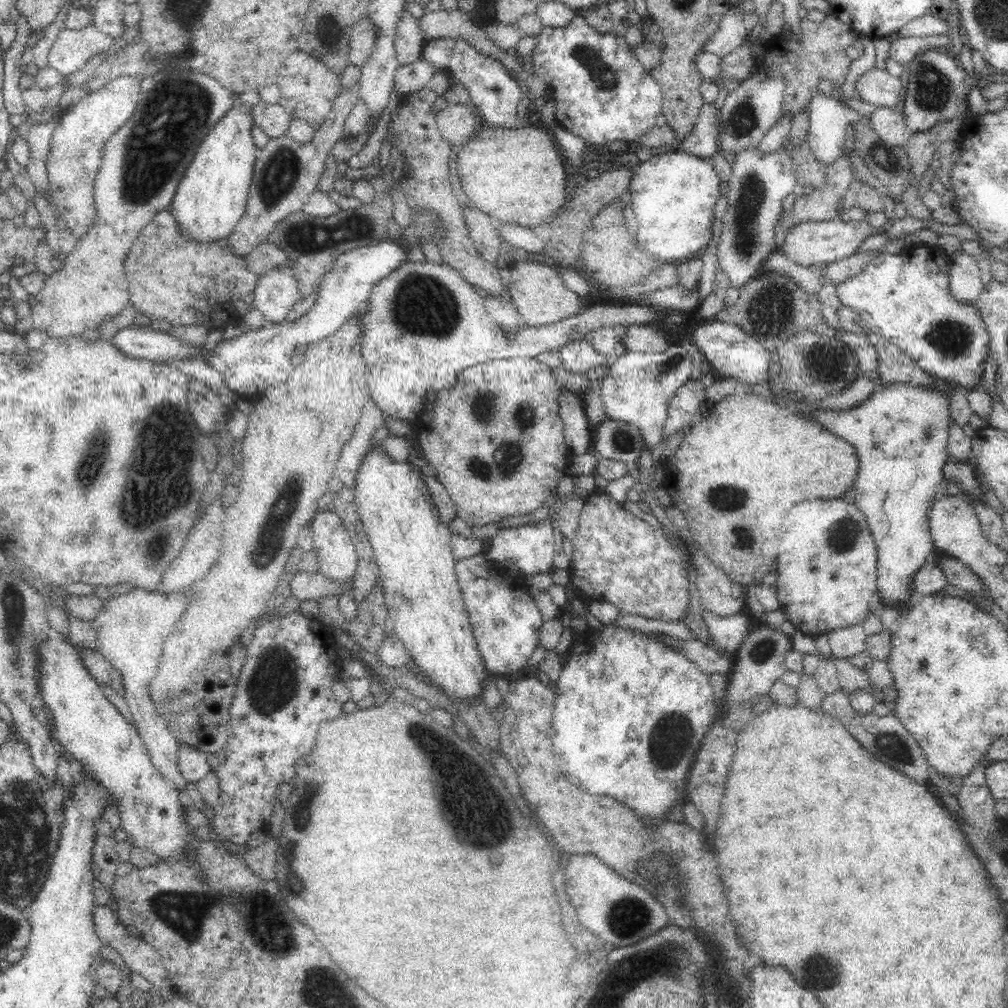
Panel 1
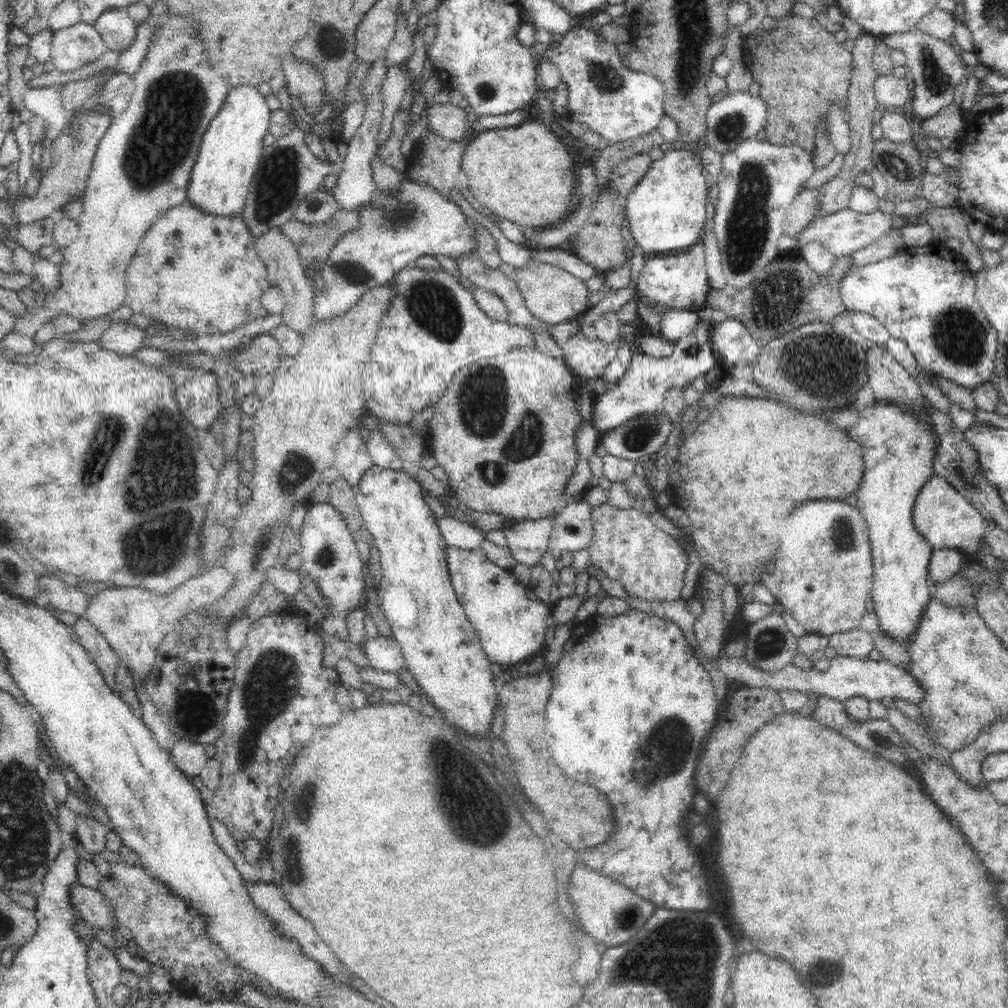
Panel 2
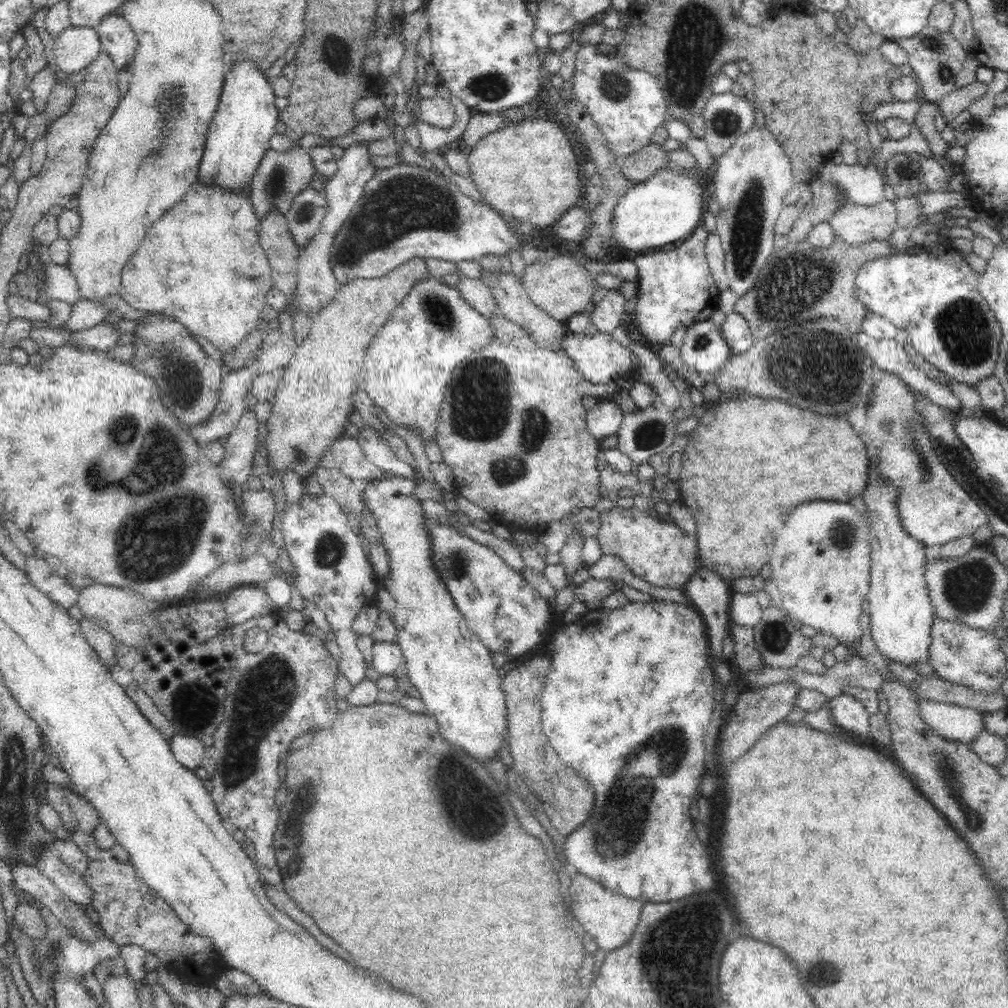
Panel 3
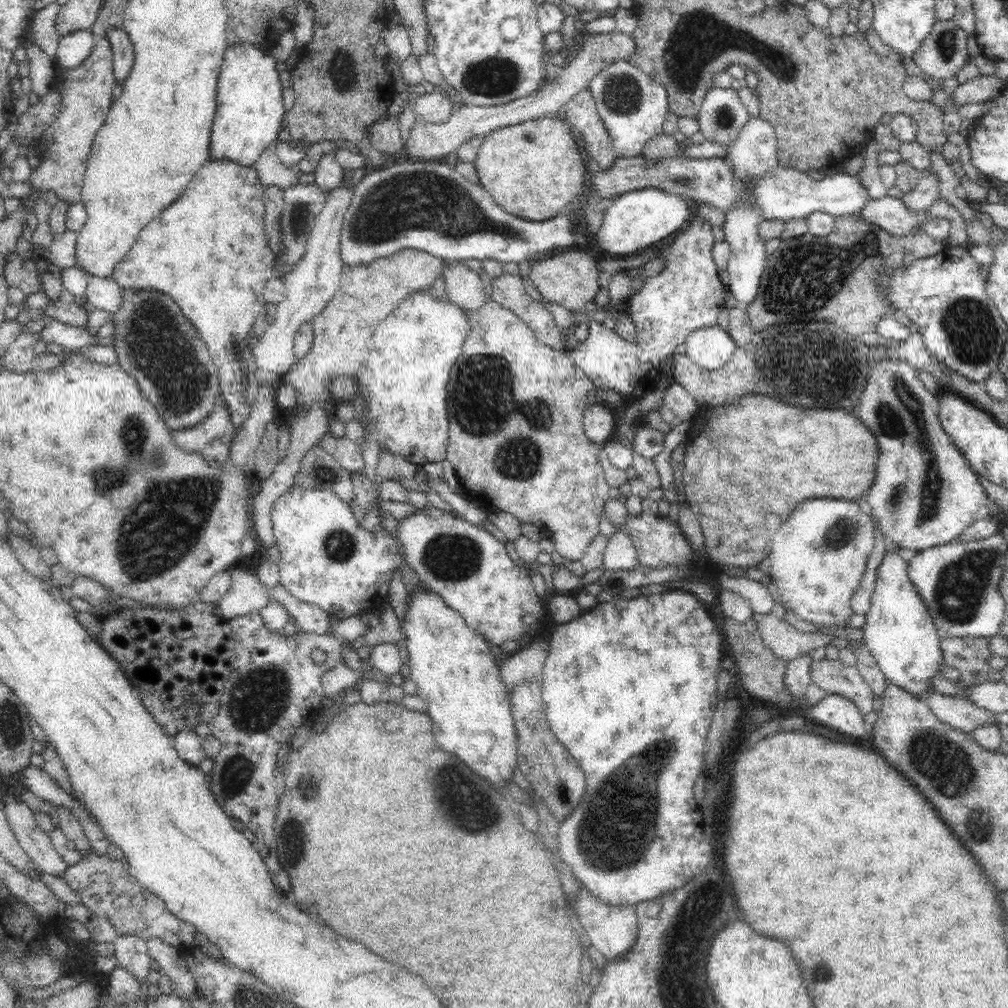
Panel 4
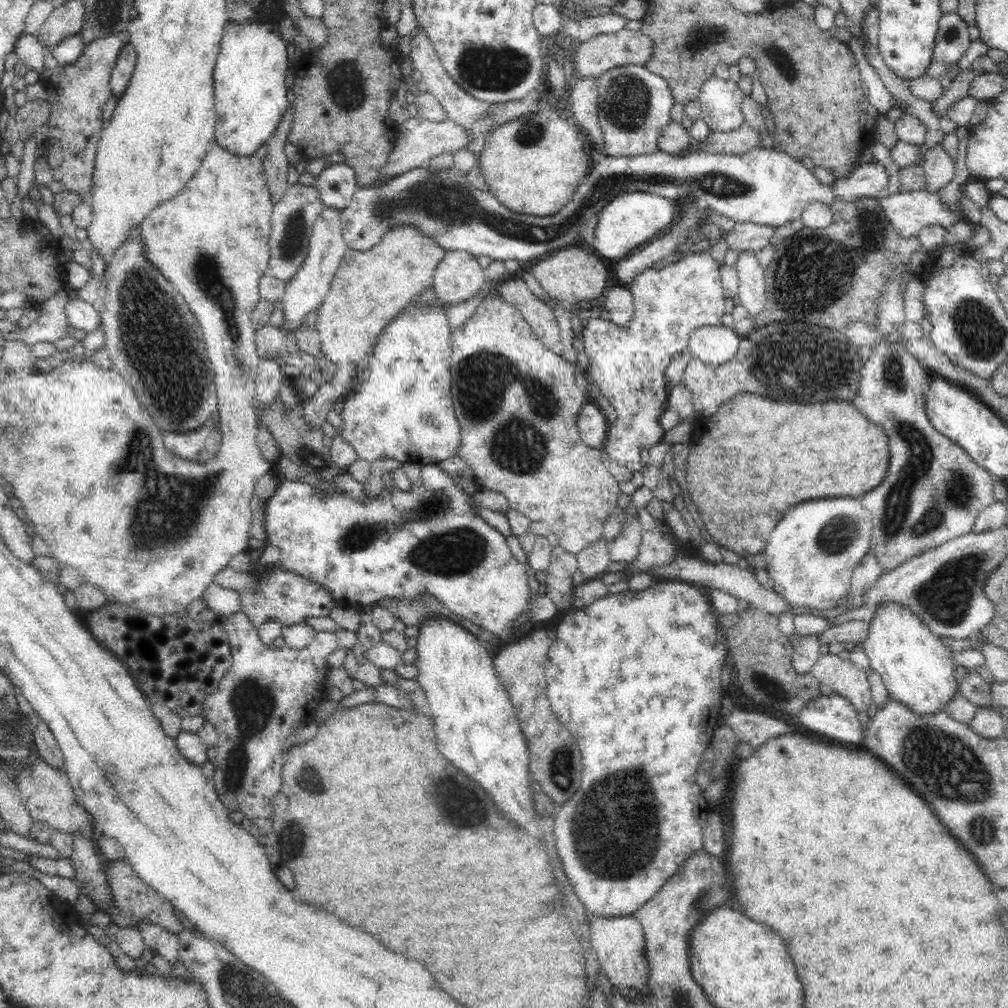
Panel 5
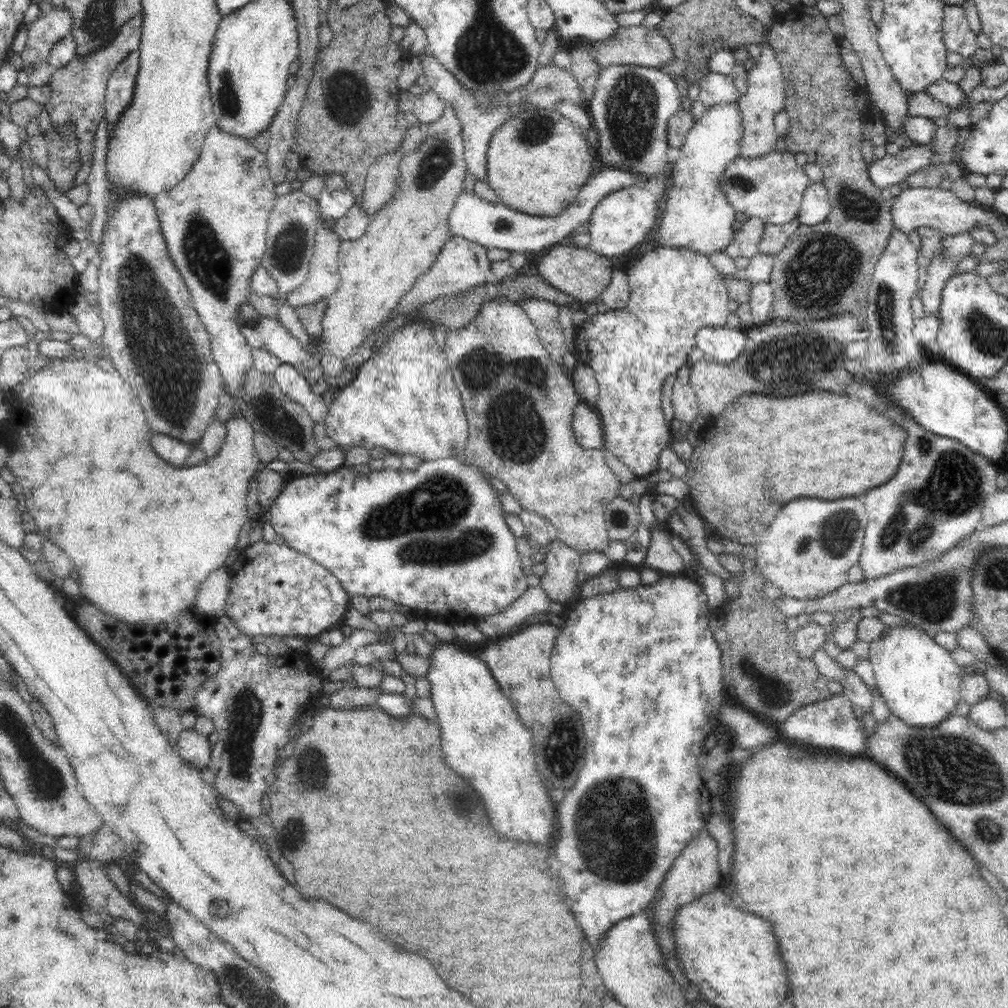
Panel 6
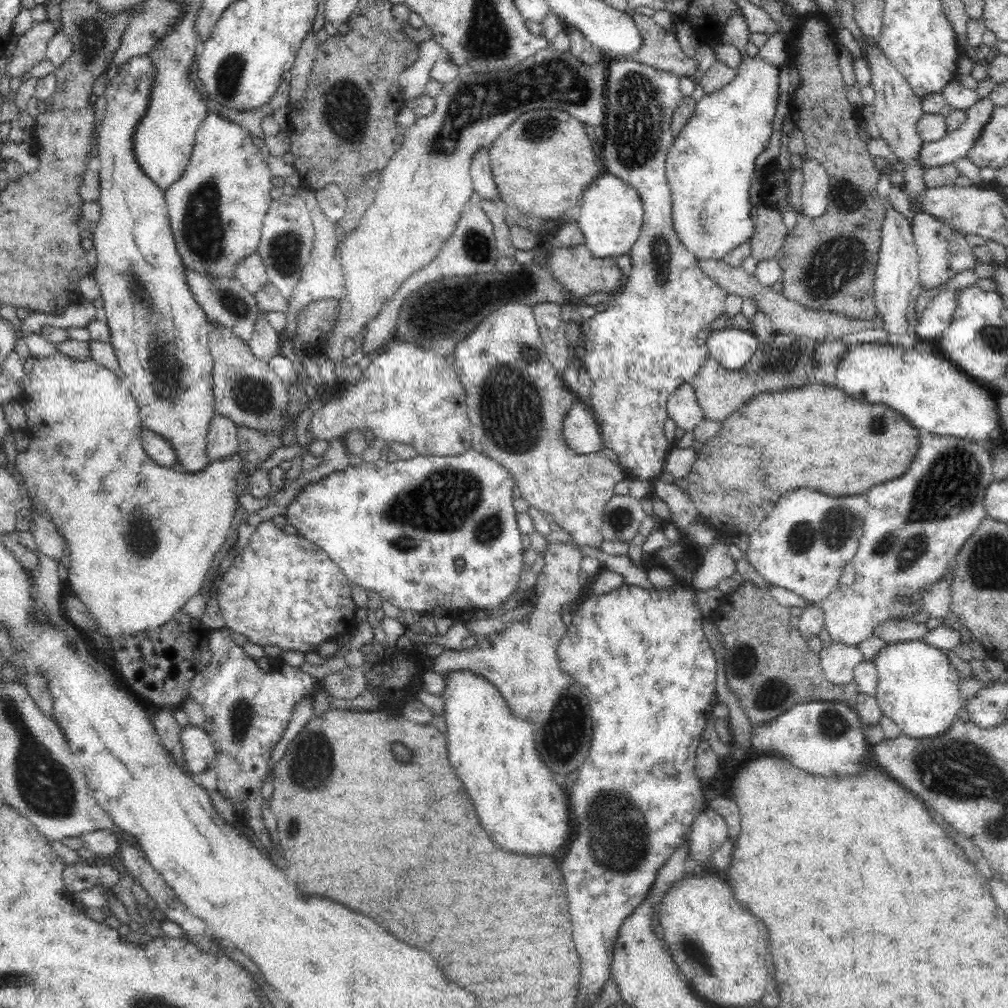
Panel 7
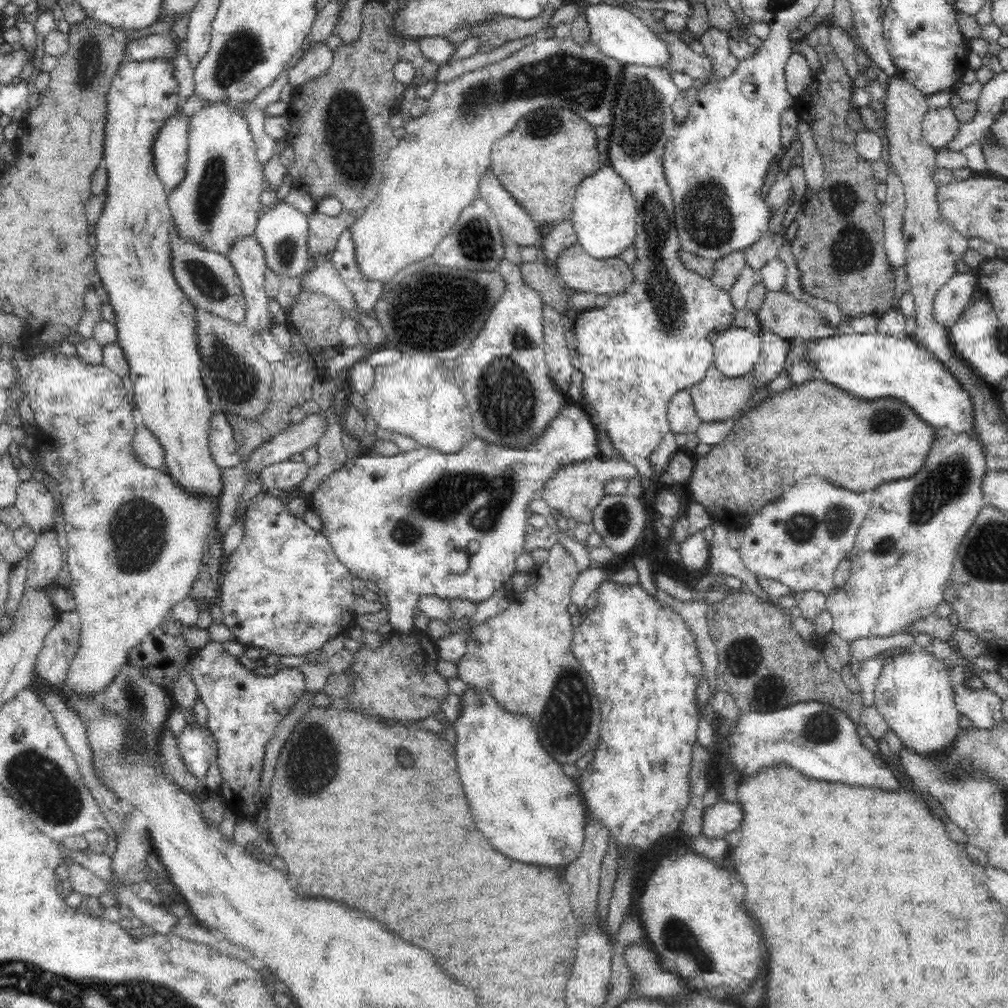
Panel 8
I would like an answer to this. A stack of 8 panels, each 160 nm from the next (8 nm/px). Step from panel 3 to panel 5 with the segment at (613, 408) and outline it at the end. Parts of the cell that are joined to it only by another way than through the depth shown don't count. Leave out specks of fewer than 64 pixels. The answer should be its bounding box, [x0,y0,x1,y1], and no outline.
[577,401,609,450]

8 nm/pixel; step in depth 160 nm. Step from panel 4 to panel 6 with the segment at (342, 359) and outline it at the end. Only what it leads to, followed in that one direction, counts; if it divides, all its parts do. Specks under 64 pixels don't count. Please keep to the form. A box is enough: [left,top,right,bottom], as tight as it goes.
[320,104,467,360]

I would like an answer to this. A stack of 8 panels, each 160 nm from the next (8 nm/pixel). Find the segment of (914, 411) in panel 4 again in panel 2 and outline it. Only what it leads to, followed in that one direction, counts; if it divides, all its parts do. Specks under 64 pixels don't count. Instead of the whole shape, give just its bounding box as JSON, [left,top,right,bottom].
[914,473,986,562]

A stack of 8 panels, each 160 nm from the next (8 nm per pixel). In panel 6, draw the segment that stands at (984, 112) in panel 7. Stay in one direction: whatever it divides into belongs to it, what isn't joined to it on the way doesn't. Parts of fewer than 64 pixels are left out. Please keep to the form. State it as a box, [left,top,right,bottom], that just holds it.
[866,145,932,189]

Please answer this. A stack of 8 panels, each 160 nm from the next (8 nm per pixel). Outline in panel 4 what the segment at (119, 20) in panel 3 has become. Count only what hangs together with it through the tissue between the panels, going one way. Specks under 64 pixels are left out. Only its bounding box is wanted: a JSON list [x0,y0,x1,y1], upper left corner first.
[104,27,134,83]

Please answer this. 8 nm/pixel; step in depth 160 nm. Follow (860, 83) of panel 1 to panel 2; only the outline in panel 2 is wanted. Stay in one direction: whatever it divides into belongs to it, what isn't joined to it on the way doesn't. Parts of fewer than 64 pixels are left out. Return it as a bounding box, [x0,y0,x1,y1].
[873,74,910,110]

